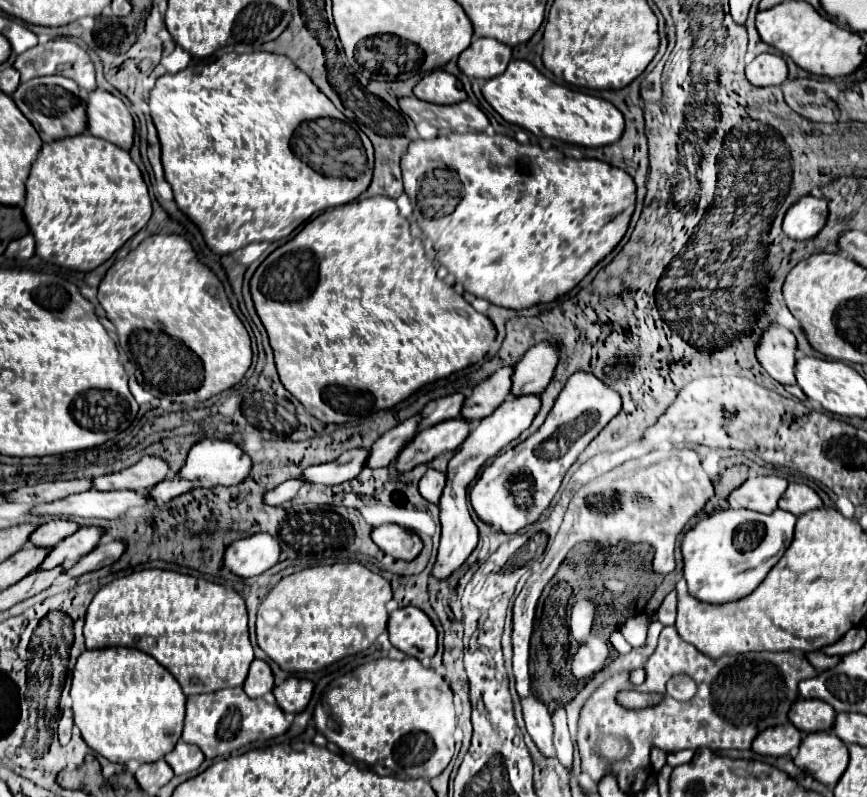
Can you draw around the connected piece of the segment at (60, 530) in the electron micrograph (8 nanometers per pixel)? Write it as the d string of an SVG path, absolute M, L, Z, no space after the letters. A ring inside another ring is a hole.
M52 519L50 523L44 523L40 525L30 541L38 547L46 547L46 549L52 549L56 543L60 543L62 539L66 539L68 535L76 533L80 529L80 525L76 521L70 521L70 519Z

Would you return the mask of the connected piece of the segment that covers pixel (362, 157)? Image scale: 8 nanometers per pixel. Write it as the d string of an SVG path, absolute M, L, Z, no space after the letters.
M254 51L254 53L244 53L244 55L224 53L222 57L218 57L212 63L190 65L188 69L184 69L180 73L162 75L156 81L154 89L150 91L148 105L150 105L150 115L154 115L154 125L158 129L161 144L161 161L164 173L166 173L166 181L170 183L170 187L174 191L174 201L176 201L178 209L182 213L190 215L190 219L200 227L206 245L214 253L224 255L224 253L234 253L234 251L238 251L238 249L242 249L242 247L246 247L248 243L254 243L254 241L284 239L296 227L300 227L304 221L308 221L314 213L324 211L328 207L346 205L346 203L354 201L360 193L364 193L368 189L368 185L370 185L372 163L368 163L368 159L366 159L366 155L368 155L366 153L366 143L362 141L360 131L354 127L352 121L346 121L346 117L332 105L332 101L288 57L282 57L282 55L276 55L276 53L264 53L264 51Z

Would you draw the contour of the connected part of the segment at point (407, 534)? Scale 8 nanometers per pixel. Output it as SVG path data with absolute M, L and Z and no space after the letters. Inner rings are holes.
M384 523L380 527L374 527L372 541L386 555L392 555L394 559L402 559L402 561L412 561L422 551L420 537L414 531L400 527L396 523Z

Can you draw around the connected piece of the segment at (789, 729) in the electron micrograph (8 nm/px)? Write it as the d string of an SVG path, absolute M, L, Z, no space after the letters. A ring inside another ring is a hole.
M784 723L772 729L764 729L764 733L760 733L756 741L752 741L752 749L760 755L780 757L788 755L794 747L800 745L800 741L802 741L800 731L792 723Z

